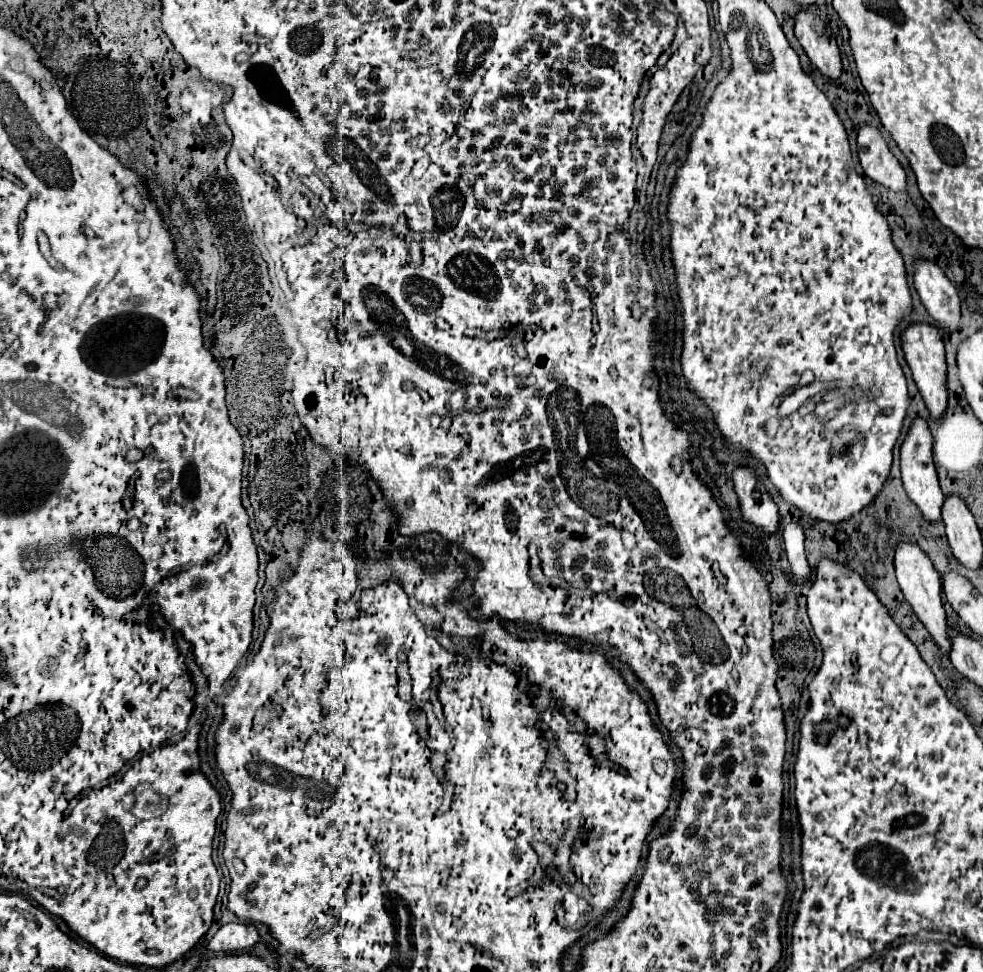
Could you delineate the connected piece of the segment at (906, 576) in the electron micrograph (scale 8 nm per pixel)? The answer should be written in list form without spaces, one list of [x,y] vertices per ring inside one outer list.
[[[900,543],[896,549],[896,577],[898,577],[898,585],[906,597],[906,601],[912,605],[914,613],[918,615],[918,619],[924,623],[924,627],[928,629],[928,633],[934,637],[940,653],[944,657],[950,657],[952,645],[950,645],[950,637],[948,637],[948,625],[946,625],[946,611],[942,605],[942,589],[940,589],[940,575],[938,571],[932,567],[932,561],[926,557],[926,553],[914,545],[914,543]]]

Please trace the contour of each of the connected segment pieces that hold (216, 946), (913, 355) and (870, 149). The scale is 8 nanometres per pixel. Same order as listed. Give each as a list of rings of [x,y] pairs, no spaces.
[[[226,923],[218,929],[218,933],[208,943],[212,951],[240,951],[252,947],[260,941],[258,929],[248,923]]]
[[[924,323],[908,327],[902,333],[902,349],[912,369],[912,377],[918,385],[918,391],[930,411],[930,417],[942,419],[948,409],[948,387],[946,387],[946,351],[938,329],[934,325],[924,325]]]
[[[864,125],[858,131],[858,157],[864,173],[872,181],[896,193],[906,191],[906,171],[890,153],[882,133],[876,127]]]

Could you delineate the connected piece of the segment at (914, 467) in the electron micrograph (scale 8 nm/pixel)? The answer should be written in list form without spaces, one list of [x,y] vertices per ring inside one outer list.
[[[916,419],[900,447],[900,467],[902,467],[902,481],[908,497],[916,503],[916,507],[922,511],[924,519],[930,523],[942,521],[942,505],[944,505],[944,493],[938,485],[936,467],[932,461],[932,433],[924,419]]]

